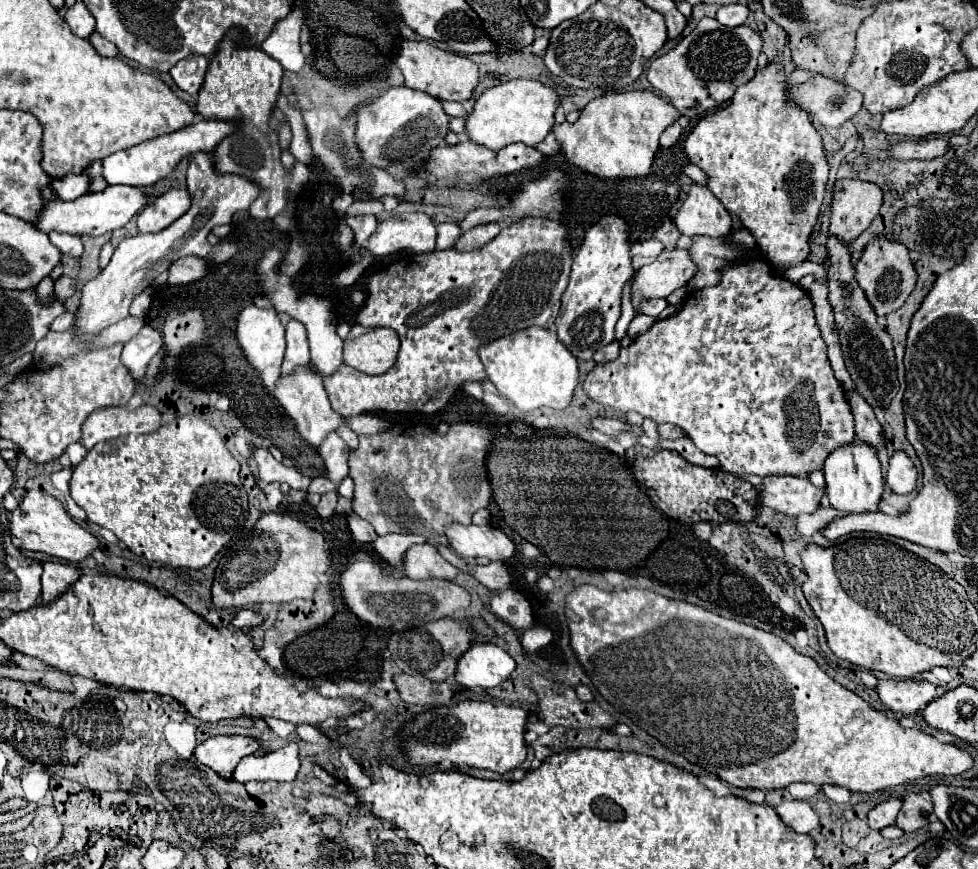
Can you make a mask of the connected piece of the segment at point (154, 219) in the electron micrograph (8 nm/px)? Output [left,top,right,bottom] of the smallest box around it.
[137,190,191,234]

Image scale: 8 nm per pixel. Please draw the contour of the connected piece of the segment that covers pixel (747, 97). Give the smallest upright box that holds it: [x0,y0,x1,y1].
[683,64,829,270]

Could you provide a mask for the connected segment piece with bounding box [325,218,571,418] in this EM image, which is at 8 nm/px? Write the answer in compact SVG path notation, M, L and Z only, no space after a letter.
M523 218L505 226L491 242L471 252L429 252L409 254L393 262L387 270L369 278L369 298L357 314L363 326L387 326L401 338L397 362L379 376L369 376L349 366L341 366L333 378L325 380L331 406L337 414L351 418L373 412L423 412L441 410L465 380L483 380L485 370L477 356L477 348L489 340L507 336L529 326L553 328L561 296L567 288L571 272L571 246L567 228L551 218Z

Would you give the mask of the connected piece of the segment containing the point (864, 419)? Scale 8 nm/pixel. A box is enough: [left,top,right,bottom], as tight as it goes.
[847,390,881,448]

